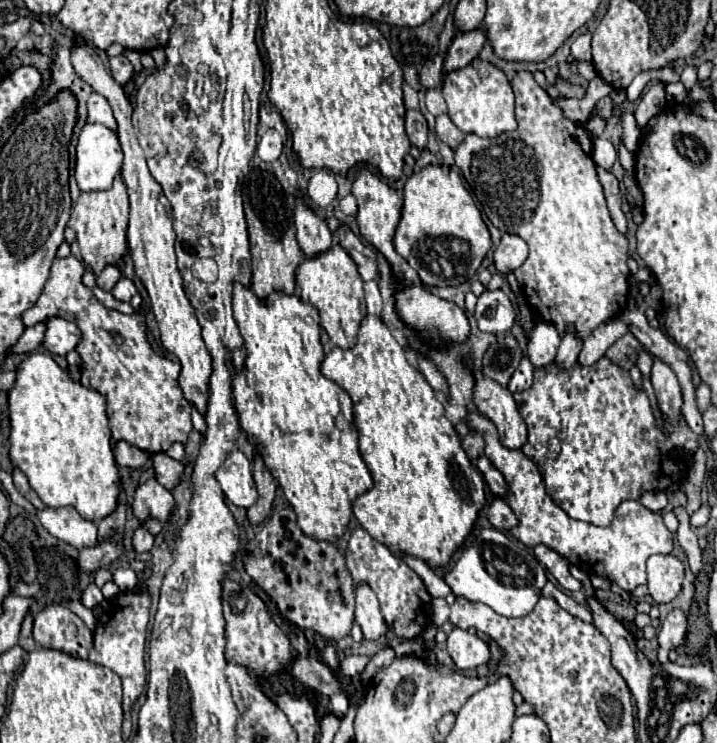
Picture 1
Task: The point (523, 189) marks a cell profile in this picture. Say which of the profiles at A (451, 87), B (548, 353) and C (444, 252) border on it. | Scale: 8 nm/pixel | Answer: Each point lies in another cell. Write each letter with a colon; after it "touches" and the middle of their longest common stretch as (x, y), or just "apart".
A: touches (514, 115)
B: touches (551, 324)
C: touches (463, 179)

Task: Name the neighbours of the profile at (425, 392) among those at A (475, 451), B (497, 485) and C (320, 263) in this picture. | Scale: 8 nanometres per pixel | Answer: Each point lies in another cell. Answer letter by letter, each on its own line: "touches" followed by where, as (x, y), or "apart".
A: touches (465, 450)
B: touches (479, 471)
C: touches (356, 337)

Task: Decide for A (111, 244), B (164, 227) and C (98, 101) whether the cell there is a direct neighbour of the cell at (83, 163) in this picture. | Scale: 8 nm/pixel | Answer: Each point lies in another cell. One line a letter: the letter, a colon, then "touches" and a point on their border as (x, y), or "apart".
A: touches (106, 188)
B: touches (121, 150)
C: touches (102, 124)

